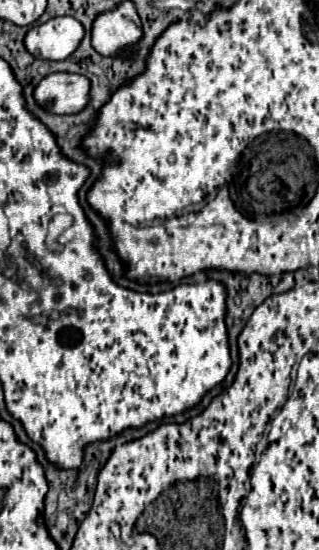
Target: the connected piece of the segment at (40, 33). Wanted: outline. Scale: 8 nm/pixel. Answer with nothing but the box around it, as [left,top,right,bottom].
[23,17,83,61]

